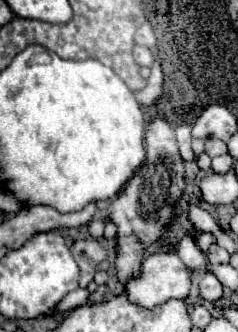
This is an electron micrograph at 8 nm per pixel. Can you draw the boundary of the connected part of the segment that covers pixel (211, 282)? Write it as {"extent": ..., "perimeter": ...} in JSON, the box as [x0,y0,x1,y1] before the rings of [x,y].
{"extent":[198,273,222,301],"perimeter":[[[206,273],[202,277],[198,291],[200,291],[200,299],[204,299],[204,301],[218,301],[222,297],[222,285],[212,273]]]}

